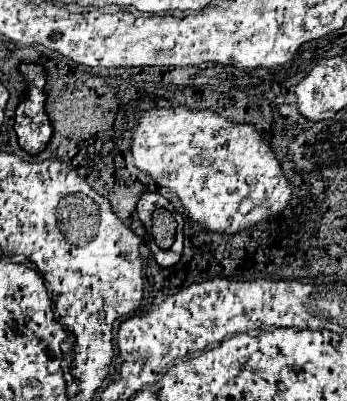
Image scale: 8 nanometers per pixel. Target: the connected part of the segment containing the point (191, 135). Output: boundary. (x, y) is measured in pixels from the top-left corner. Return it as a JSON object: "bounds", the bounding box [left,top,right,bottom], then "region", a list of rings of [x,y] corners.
{"bounds":[129,106,291,236],"region":[[[179,106],[143,112],[139,116],[139,124],[133,128],[129,148],[135,168],[147,172],[159,186],[175,192],[187,214],[207,232],[231,236],[249,230],[257,222],[281,214],[291,200],[291,184],[285,178],[271,144],[261,136],[261,132],[249,124],[235,124],[209,108],[191,110]]]}

